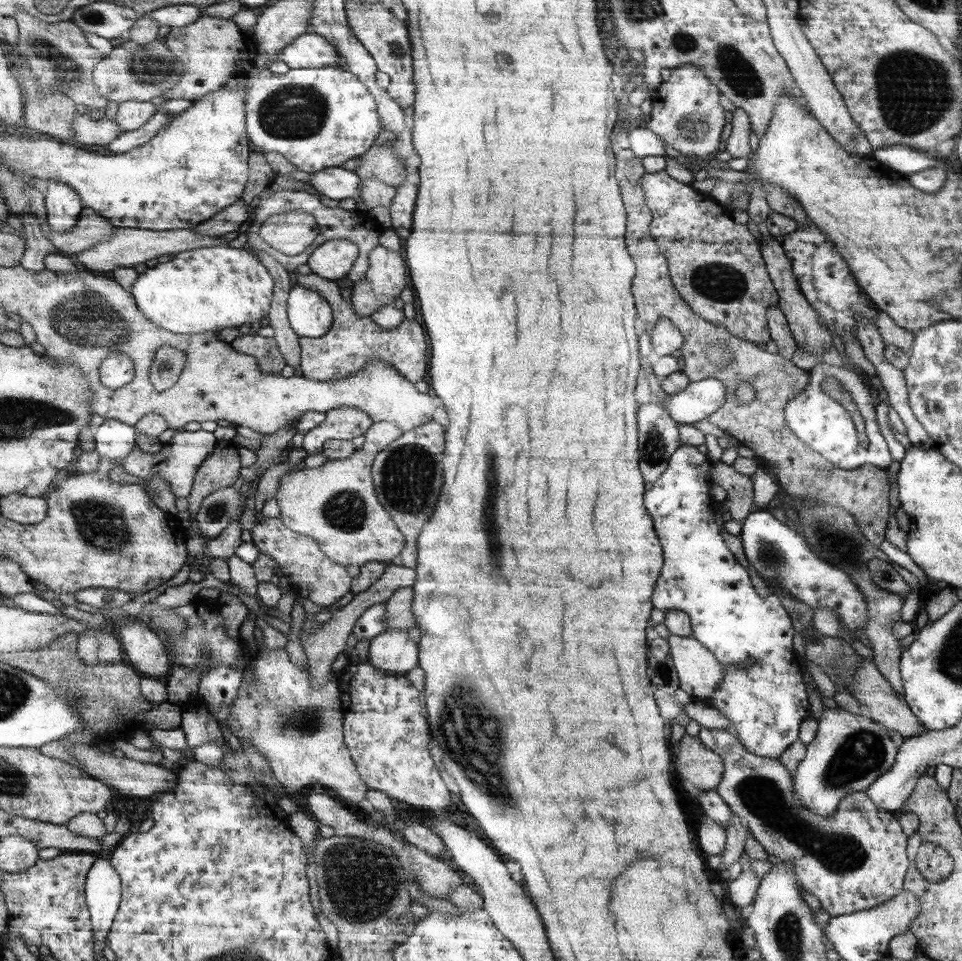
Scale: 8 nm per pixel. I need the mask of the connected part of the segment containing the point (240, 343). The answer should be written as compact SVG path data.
M249 332L247 336L237 336L231 344L235 346L237 352L253 356L267 374L281 376L281 370L289 366L279 350L279 342L275 340L275 336L265 338L265 336L255 336Z

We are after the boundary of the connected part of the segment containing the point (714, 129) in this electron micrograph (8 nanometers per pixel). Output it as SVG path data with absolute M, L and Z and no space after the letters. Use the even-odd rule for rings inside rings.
M687 64L683 68L671 70L671 78L659 86L657 94L653 96L653 112L647 118L645 128L653 130L679 154L707 160L715 154L715 148L719 148L723 124L725 120L723 108L719 106L719 86L715 86L699 66Z

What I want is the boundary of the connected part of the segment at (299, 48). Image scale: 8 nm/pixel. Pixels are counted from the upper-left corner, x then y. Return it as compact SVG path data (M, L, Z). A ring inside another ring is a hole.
M303 34L287 50L279 54L291 70L309 70L309 68L337 68L341 64L339 48L321 34Z

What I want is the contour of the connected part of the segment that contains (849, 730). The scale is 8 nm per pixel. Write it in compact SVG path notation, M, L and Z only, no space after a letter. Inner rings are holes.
M825 708L817 718L815 740L807 744L807 754L793 772L795 794L805 808L817 816L829 818L835 814L841 798L851 792L865 792L873 780L889 772L897 752L899 746L889 738L889 730L867 714L855 716L847 710Z

